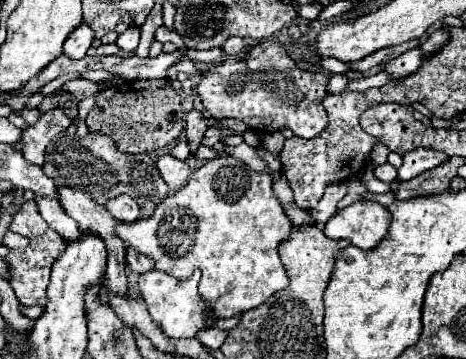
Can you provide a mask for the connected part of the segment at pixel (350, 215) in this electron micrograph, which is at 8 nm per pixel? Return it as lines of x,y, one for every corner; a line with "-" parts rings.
356,201
336,211
328,219
324,233
330,239
348,239
352,245
370,251
384,239
388,225
390,211
386,207
372,201

